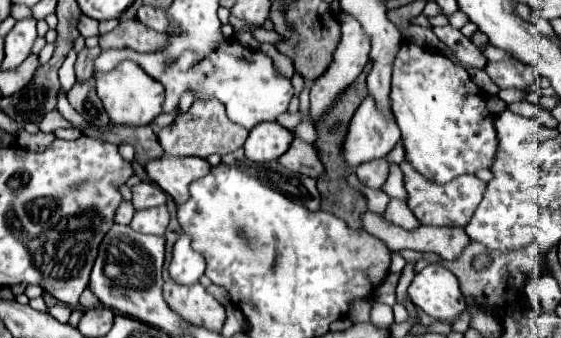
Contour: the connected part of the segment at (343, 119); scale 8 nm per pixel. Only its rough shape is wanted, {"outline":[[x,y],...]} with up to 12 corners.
{"outline":[[371,63],[315,125],[323,211],[363,229],[367,197],[347,183],[345,137]]}

